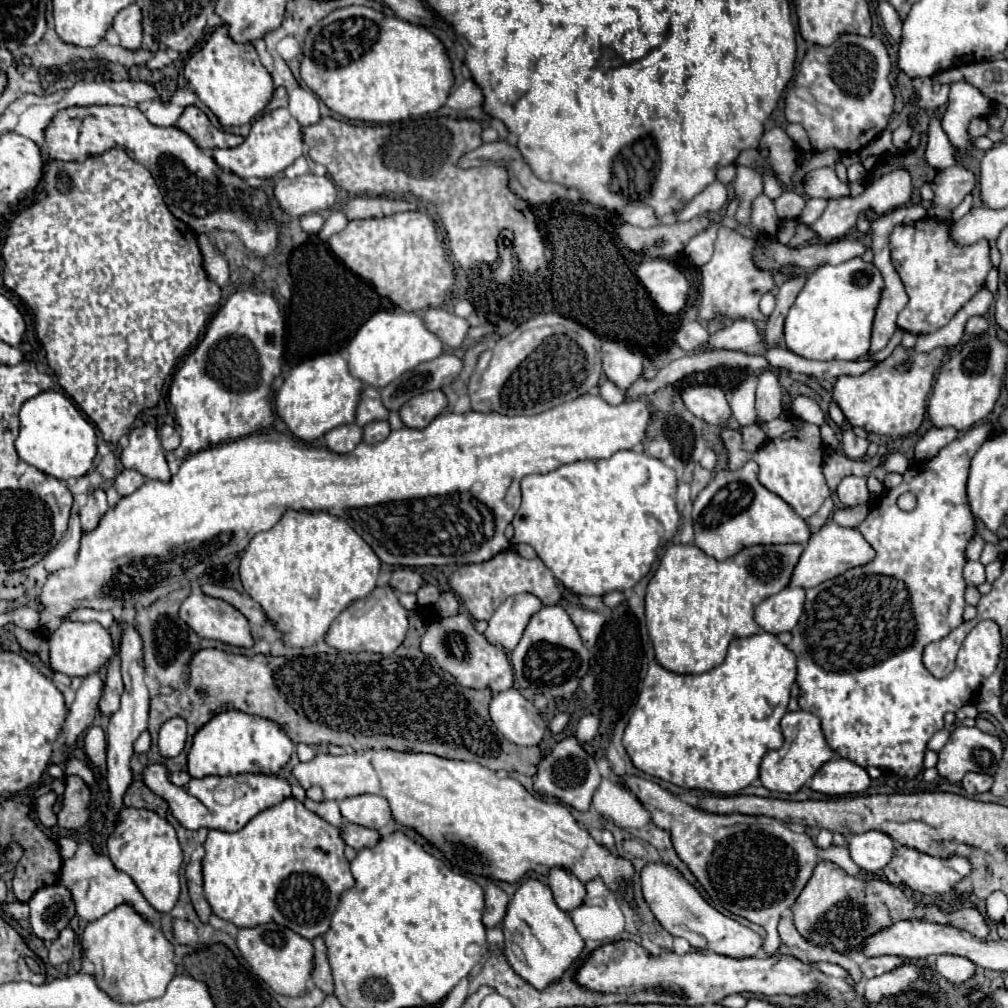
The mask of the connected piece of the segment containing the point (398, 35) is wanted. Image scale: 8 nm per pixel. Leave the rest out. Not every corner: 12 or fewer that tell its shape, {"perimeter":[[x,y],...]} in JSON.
{"perimeter":[[367,6],[309,30],[301,78],[377,124],[439,110],[433,32]]}

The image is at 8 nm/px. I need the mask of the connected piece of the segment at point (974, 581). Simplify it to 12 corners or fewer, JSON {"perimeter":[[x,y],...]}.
{"perimeter":[[967,562],[963,576],[967,586],[985,582],[985,566]]}

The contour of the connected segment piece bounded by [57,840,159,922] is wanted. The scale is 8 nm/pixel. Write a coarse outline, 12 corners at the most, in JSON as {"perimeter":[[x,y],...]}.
{"perimeter":[[87,840],[57,878],[77,916],[101,918],[129,902],[159,918],[135,882]]}

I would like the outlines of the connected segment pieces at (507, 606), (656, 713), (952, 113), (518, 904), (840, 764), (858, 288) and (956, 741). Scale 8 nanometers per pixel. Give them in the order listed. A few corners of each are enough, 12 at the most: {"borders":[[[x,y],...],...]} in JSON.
{"borders":[[[533,594],[509,596],[489,620],[487,640],[511,652],[541,608]],[[735,638],[703,674],[659,666],[623,734],[631,762],[737,794],[783,744],[797,656]],[[953,82],[943,116],[951,144],[965,152],[971,118],[993,102],[967,82]],[[525,878],[503,918],[507,962],[537,990],[585,946],[549,886]],[[847,758],[825,762],[811,788],[827,796],[863,794],[865,768]],[[819,266],[785,318],[809,360],[867,356],[881,272]],[[957,726],[939,752],[949,782],[967,772],[995,774],[1003,758],[999,736]]]}

